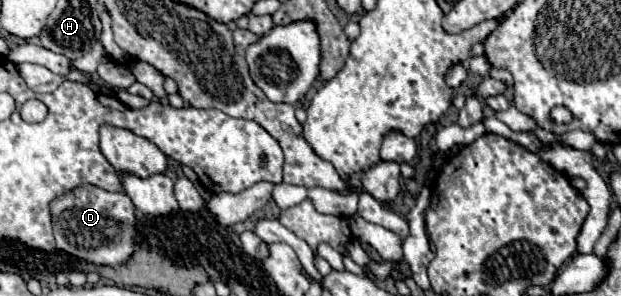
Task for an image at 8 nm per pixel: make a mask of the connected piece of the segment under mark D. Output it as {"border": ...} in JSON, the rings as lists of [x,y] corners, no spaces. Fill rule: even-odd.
{"border":[[[85,184],[51,202],[57,248],[97,266],[119,266],[135,252],[135,204],[125,192],[107,192]]]}

